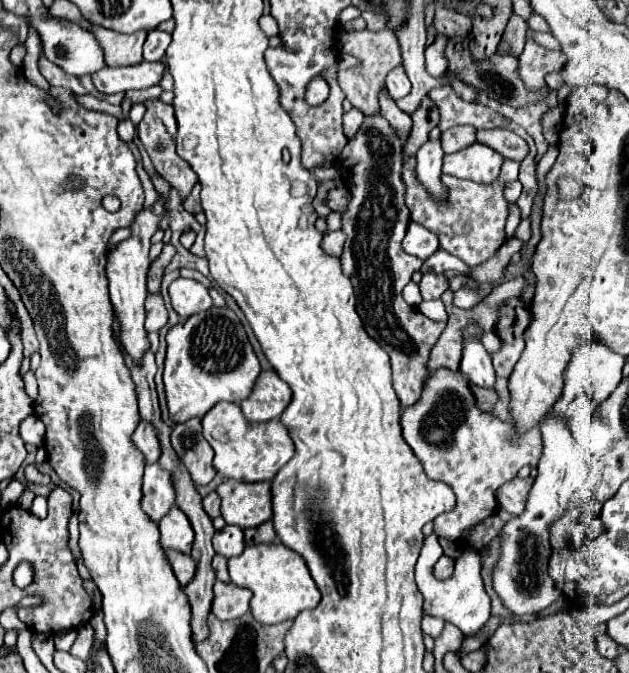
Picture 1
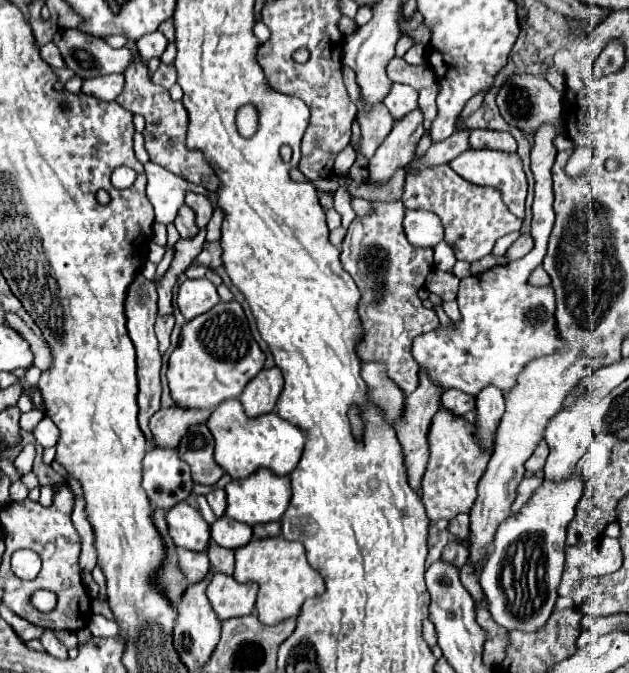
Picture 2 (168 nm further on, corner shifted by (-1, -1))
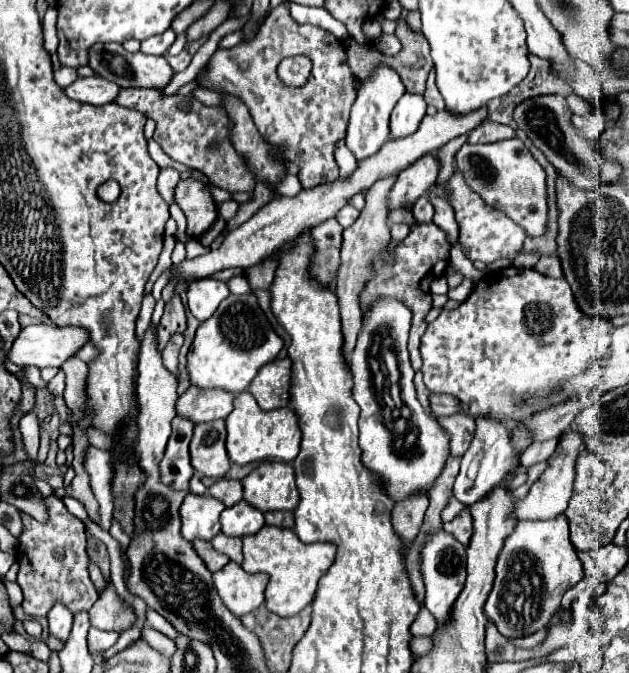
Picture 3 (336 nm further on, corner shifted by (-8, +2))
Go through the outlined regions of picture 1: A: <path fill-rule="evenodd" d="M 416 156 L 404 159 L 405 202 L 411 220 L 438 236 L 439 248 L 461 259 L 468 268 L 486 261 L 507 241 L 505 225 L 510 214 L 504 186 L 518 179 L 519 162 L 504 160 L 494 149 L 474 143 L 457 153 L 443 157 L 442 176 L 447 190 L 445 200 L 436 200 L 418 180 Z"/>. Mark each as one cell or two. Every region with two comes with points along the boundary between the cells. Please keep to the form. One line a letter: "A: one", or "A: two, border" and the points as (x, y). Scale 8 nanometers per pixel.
A: two, border (504, 160), (496, 179), (489, 183), (458, 178), (443, 172)

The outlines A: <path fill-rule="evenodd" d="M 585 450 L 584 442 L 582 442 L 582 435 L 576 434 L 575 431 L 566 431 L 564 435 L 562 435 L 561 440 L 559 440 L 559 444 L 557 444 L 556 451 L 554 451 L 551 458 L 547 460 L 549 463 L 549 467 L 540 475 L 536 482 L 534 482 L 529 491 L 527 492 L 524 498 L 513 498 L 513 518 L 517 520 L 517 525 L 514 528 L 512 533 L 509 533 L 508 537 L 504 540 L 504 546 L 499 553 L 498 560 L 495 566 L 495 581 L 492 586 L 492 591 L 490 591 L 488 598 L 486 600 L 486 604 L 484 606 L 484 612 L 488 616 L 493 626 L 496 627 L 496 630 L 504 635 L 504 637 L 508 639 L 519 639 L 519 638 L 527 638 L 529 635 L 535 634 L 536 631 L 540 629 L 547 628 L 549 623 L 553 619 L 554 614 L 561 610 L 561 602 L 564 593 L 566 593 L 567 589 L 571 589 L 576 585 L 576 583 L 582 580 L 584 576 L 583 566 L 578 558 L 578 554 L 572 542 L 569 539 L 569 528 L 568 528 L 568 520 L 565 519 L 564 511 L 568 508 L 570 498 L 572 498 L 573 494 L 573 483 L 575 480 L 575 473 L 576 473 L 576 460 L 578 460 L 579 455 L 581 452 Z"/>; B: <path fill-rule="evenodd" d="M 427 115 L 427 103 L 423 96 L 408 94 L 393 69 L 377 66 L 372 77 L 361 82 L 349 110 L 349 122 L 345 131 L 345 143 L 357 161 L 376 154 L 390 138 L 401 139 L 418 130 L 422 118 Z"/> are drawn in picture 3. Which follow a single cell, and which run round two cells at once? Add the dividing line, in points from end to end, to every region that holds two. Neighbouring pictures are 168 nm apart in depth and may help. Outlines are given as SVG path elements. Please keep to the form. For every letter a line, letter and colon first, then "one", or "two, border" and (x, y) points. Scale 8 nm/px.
A: two, border (562, 515), (558, 514), (548, 519), (517, 522)
B: two, border (407, 92), (395, 103), (389, 116), (388, 130), (391, 137)

